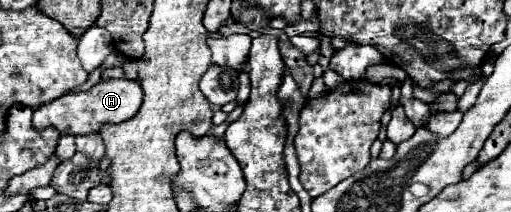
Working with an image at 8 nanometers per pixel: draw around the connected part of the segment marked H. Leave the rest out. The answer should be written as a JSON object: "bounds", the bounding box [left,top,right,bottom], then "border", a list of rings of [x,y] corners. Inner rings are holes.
{"bounds":[33,78,143,134],"border":[[[107,78],[85,92],[67,92],[47,104],[41,104],[33,112],[33,124],[37,128],[55,126],[59,132],[69,132],[69,134],[97,132],[101,124],[123,122],[123,120],[129,120],[131,116],[135,116],[141,102],[143,102],[143,90],[141,90],[139,80]]]}

